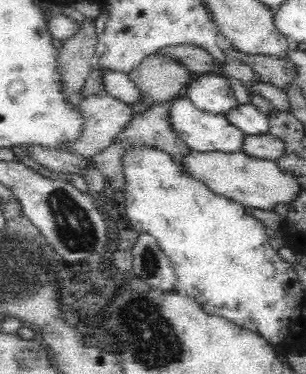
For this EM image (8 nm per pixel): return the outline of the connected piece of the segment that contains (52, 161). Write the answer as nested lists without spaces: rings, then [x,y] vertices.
[[[41,146],[27,147],[26,150],[35,162],[47,166],[53,172],[63,172],[63,174],[83,174],[91,162],[91,157],[69,150]]]

